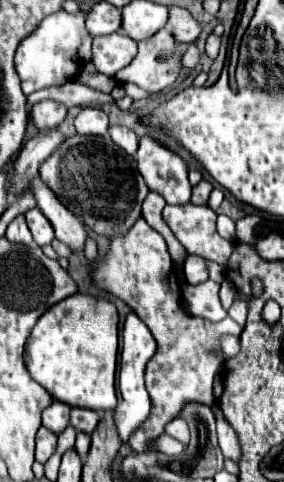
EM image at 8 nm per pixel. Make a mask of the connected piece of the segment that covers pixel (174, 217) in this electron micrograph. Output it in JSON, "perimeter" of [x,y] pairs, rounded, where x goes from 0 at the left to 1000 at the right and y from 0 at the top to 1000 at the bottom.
{"perimeter":[[[585,423],[577,461],[599,469],[662,527],[697,527],[799,554],[824,506],[761,481],[761,440],[746,432],[683,423]]]}

